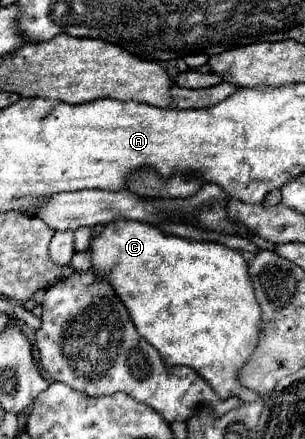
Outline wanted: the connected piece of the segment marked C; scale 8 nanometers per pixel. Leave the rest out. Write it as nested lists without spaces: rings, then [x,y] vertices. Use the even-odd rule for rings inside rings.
[[[119,218],[103,226],[101,234],[91,238],[91,262],[97,276],[107,278],[119,300],[135,318],[137,332],[159,350],[167,366],[193,368],[221,398],[239,394],[243,402],[255,402],[261,396],[239,384],[237,372],[247,362],[247,356],[259,342],[261,308],[255,300],[253,284],[247,272],[247,262],[239,250],[227,248],[219,242],[189,240],[179,236],[163,236],[165,232],[145,222]]]

